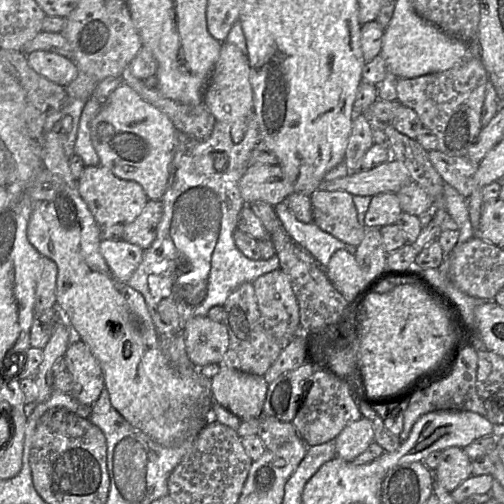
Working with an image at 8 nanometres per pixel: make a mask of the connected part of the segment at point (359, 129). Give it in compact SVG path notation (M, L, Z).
M364 114L354 115L343 160L349 173L360 170L362 157L375 143L373 141L372 128L372 122Z

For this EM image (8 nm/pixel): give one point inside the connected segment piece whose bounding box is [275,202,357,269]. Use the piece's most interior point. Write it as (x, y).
(321, 245)

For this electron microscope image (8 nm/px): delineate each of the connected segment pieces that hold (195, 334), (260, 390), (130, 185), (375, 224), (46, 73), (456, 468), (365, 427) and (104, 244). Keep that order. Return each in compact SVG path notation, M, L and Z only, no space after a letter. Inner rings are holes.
M207 316L190 319L185 327L185 349L190 361L200 368L218 364L229 347L229 334L222 322Z
M222 367L209 381L214 402L240 420L258 418L268 391L264 376Z
M101 164L85 166L78 179L78 192L100 226L127 224L134 221L149 200L139 183L119 178Z
M378 193L371 197L364 217L364 226L366 228L381 228L395 224L401 213L402 209L395 193Z
M31 52L27 54L27 62L37 74L62 87L69 85L79 73L72 59L51 52Z
M449 447L442 450L440 462L433 470L433 478L442 487L451 492L470 476L471 459L462 448Z
M362 417L347 425L334 440L336 457L351 461L374 442L372 423Z
M102 240L99 250L113 275L127 282L142 261L144 250L124 240Z

